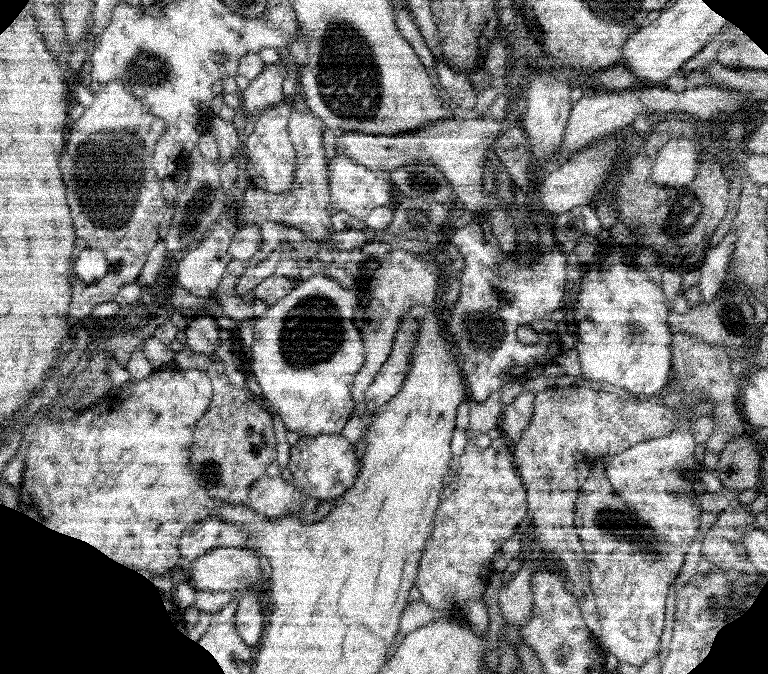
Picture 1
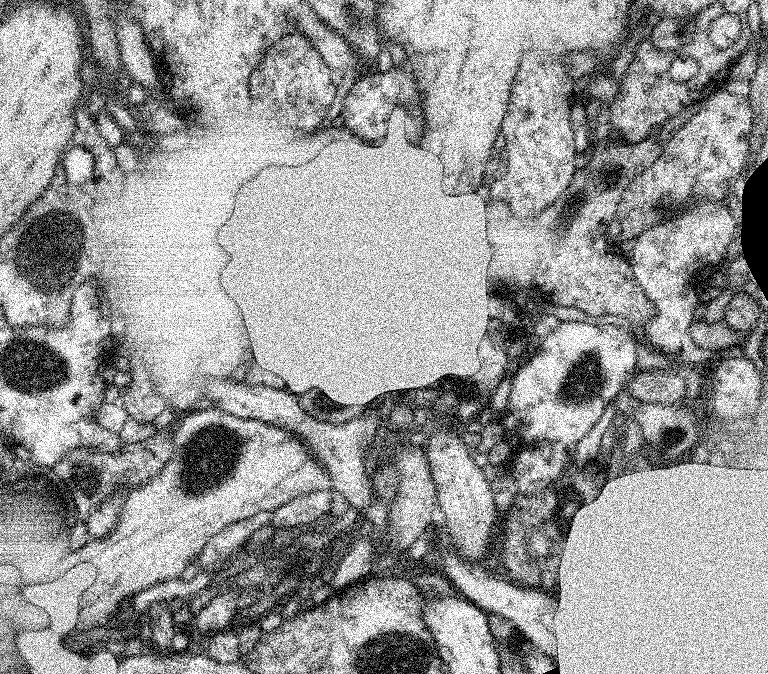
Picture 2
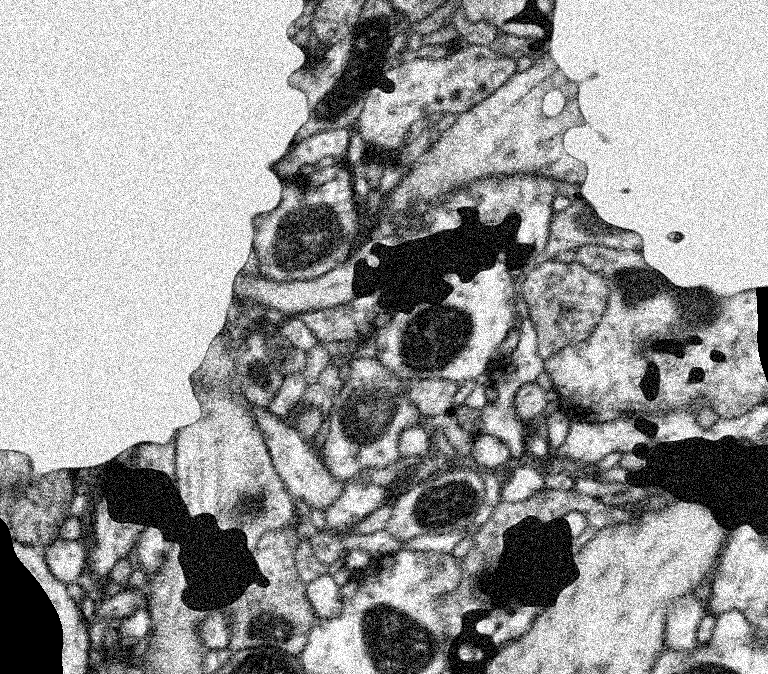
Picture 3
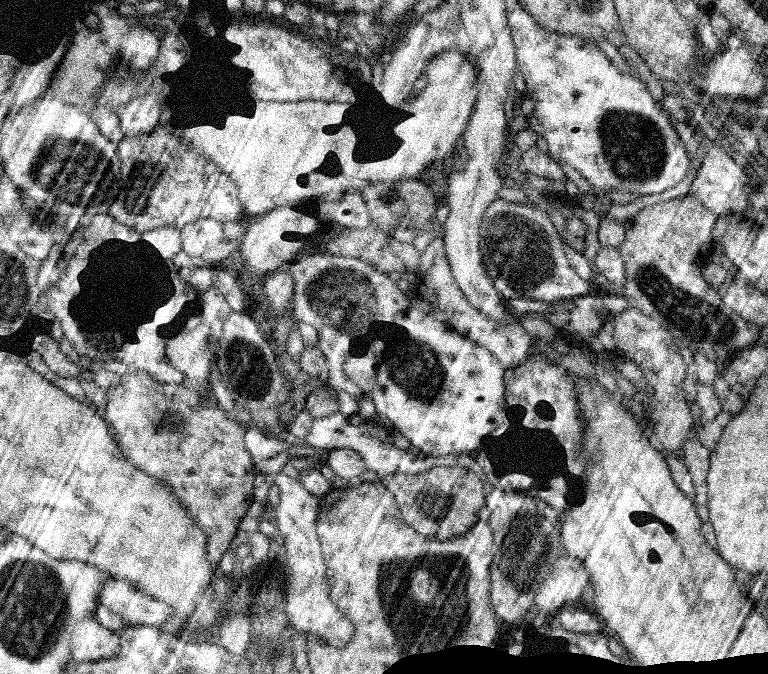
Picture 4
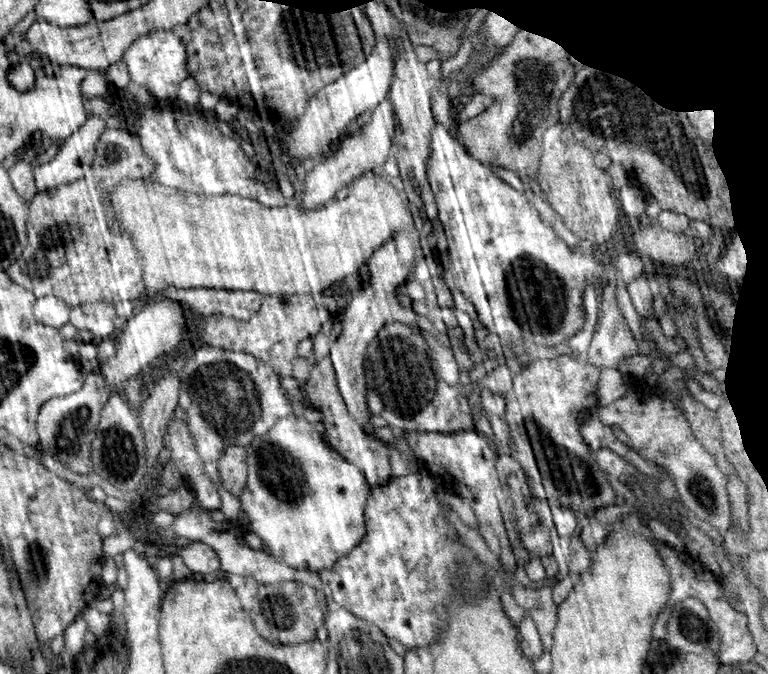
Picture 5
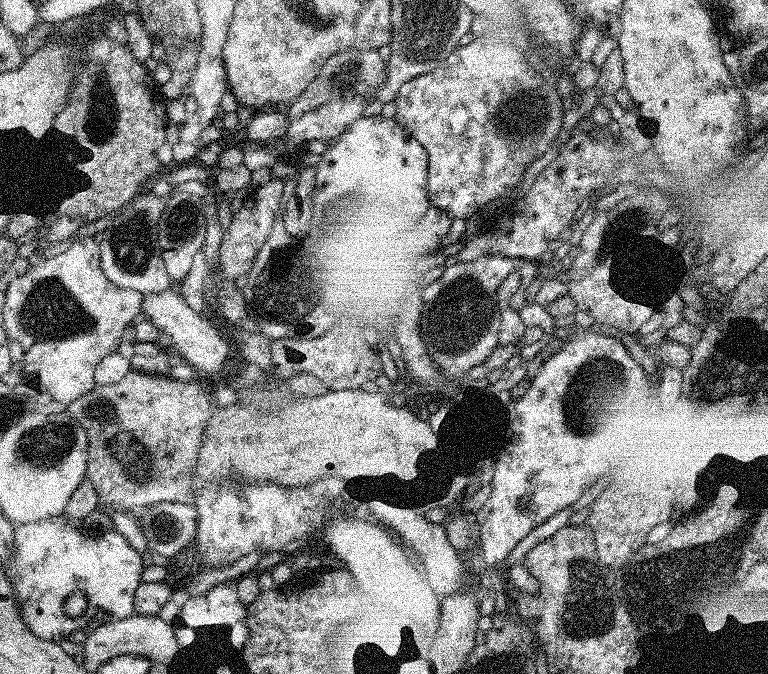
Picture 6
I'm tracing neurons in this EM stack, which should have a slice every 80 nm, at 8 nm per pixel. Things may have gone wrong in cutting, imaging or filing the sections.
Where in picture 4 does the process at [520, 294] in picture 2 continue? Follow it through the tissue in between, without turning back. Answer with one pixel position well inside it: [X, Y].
[610, 261]

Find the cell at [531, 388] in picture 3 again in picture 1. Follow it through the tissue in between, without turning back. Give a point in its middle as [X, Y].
[203, 335]

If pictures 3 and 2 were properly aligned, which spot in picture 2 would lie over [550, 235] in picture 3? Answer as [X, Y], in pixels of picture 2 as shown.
[358, 78]

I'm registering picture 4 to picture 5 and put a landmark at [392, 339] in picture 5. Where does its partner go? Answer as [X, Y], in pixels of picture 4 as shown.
[499, 216]

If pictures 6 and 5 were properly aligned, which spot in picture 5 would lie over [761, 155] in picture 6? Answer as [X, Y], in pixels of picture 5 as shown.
[695, 542]

